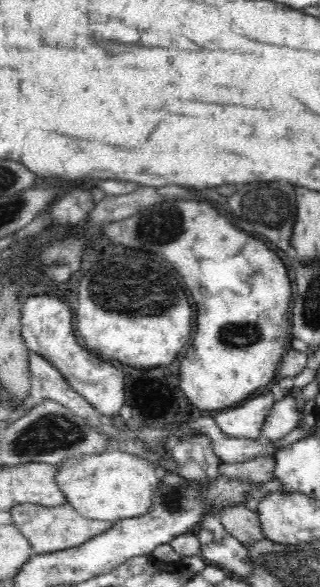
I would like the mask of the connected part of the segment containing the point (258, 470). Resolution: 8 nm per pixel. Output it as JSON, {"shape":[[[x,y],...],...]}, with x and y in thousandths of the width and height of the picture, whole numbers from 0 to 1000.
{"shape":[[[813,775],[813,779],[797,779],[781,785],[688,789],[684,809],[738,813],[763,818],[763,821],[809,826],[856,816],[856,799],[863,799],[863,780]]]}

